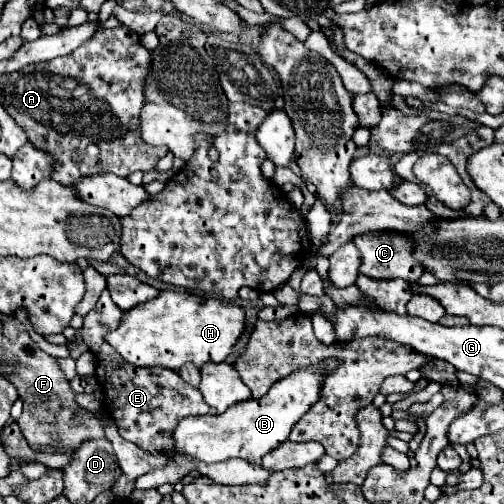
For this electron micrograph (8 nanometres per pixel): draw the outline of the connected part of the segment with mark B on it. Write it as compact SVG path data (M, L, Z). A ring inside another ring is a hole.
M324 359L312 363L310 367L302 367L288 377L282 377L270 391L260 399L240 401L222 415L208 415L208 417L186 417L180 419L172 431L174 449L166 453L168 459L176 455L184 455L190 459L198 459L204 463L218 463L228 461L232 457L240 457L248 463L260 463L260 459L284 443L296 425L296 421L320 399L320 389L326 377L340 365L338 359Z

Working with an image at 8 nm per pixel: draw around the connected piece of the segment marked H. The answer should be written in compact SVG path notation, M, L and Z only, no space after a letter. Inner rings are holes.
M162 291L152 303L144 303L144 307L136 307L136 311L126 311L120 327L112 333L108 333L108 343L132 365L140 367L168 367L168 369L180 369L184 363L194 363L196 367L202 367L204 363L222 363L232 351L238 339L246 331L246 313L242 307L222 301L216 297L204 297L194 293L176 293L176 291Z

